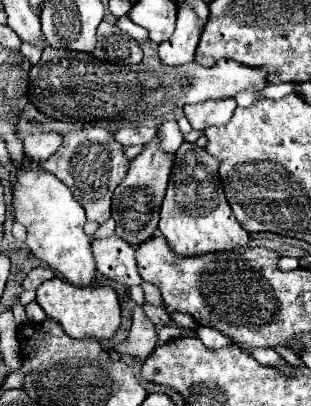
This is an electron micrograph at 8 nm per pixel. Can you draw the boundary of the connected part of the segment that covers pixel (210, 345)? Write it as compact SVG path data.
M197 327L195 329L195 333L197 333L197 337L205 343L205 347L207 349L211 349L211 351L215 351L215 349L219 349L219 347L225 347L225 345L229 345L229 341L227 341L227 337L225 335L221 335L217 329L209 329L209 327Z

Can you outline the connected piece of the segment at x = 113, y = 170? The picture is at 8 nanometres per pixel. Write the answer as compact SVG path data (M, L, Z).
M91 127L75 133L67 133L63 137L61 149L53 153L53 157L39 163L39 169L53 173L61 179L73 193L73 197L81 203L89 221L105 223L111 217L111 197L115 187L127 175L131 159L125 157L125 147L113 139L113 131L103 127Z

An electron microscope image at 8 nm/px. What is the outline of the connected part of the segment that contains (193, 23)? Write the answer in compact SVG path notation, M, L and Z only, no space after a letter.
M179 5L177 27L175 33L159 45L159 59L163 65L183 65L195 59L195 49L201 37L201 25L197 13L187 7Z

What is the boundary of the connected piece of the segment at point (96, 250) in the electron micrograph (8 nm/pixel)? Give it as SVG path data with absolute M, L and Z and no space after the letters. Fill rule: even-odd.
M111 235L107 239L95 239L91 247L99 273L125 287L143 283L141 275L137 273L135 249L127 241L117 235Z

